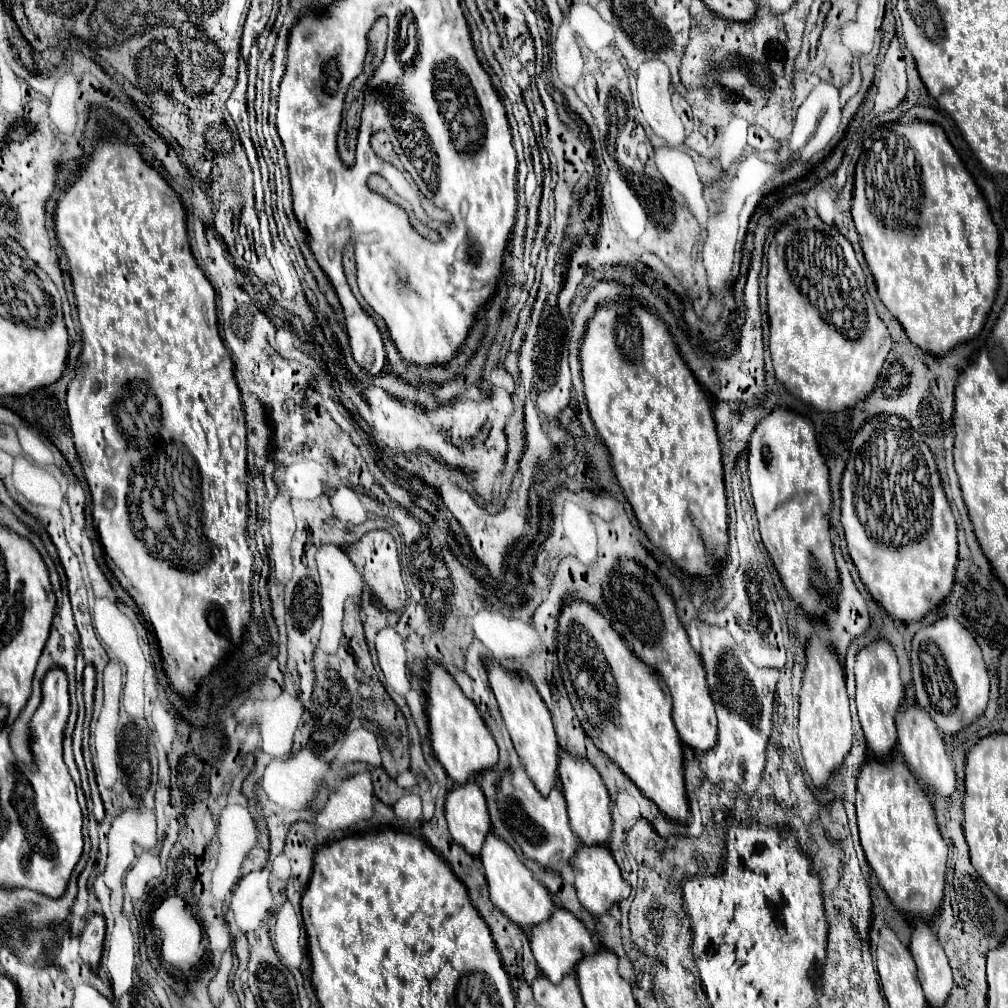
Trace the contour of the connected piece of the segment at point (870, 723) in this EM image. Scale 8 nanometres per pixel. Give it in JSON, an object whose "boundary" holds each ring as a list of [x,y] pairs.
{"boundary":[[[886,639],[872,641],[870,645],[858,651],[854,671],[856,671],[856,705],[858,705],[860,725],[870,751],[874,753],[874,757],[882,759],[890,755],[896,747],[894,715],[904,699],[904,685],[900,681],[900,667],[894,647]]]}

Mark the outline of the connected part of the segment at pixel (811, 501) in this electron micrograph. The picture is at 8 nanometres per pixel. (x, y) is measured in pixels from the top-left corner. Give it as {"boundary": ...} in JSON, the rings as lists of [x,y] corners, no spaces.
{"boundary":[[[784,407],[770,411],[752,431],[748,475],[762,541],[786,591],[810,617],[826,617],[836,605],[838,569],[830,537],[828,467],[820,455],[812,421]]]}

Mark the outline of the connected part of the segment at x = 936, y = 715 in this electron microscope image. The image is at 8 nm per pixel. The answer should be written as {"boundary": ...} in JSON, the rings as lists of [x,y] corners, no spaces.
{"boundary":[[[948,615],[928,627],[922,627],[912,639],[910,659],[916,701],[930,713],[942,733],[954,735],[984,713],[990,681],[982,651],[974,635],[954,617]]]}

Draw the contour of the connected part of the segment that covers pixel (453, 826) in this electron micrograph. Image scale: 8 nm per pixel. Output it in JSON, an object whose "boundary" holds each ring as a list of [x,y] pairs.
{"boundary":[[[476,781],[454,785],[446,795],[446,821],[450,835],[472,855],[478,855],[490,831],[486,799]]]}

